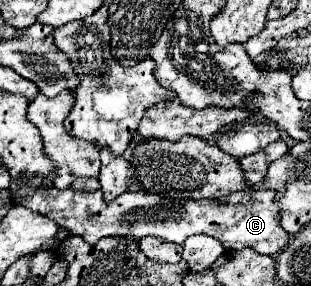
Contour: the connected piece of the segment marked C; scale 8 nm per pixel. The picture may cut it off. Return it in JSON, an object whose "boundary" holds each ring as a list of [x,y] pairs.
{"boundary":[[[22,188],[16,200],[34,212],[40,212],[54,220],[60,228],[66,228],[72,236],[84,238],[88,244],[94,244],[106,236],[158,236],[174,244],[184,244],[188,236],[208,234],[226,250],[242,250],[252,248],[258,254],[276,254],[286,248],[288,234],[280,230],[280,214],[274,204],[272,190],[242,190],[228,194],[218,200],[172,200],[162,198],[158,194],[146,192],[124,192],[112,204],[102,200],[102,192],[76,192],[72,188],[38,188],[38,192],[30,192],[30,188]]]}

